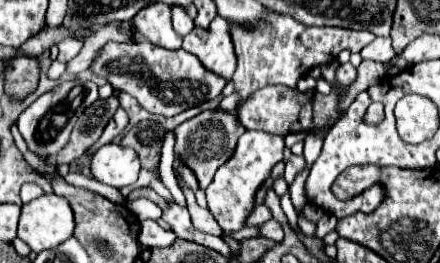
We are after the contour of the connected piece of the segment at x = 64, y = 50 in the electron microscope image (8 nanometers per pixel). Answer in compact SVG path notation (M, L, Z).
M63 39L59 45L59 55L57 55L57 61L61 63L67 63L71 61L83 47L83 39Z

